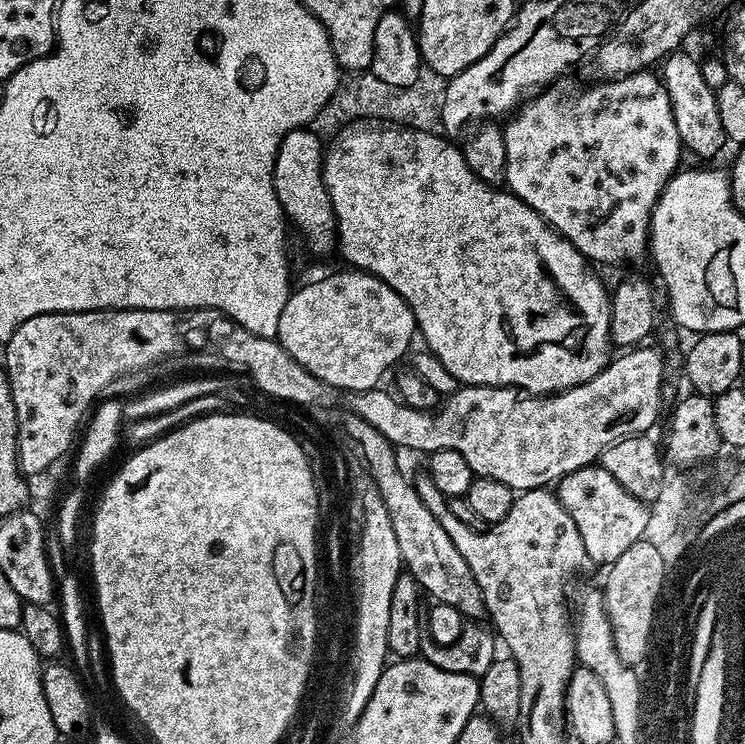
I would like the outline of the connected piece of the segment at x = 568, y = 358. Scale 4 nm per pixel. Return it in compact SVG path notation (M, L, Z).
M356 120L353 124L345 124L335 136L331 137L330 143L327 145L324 154L324 181L328 187L332 209L336 215L338 252L341 252L341 254L352 263L349 265L351 265L353 269L368 272L371 276L380 277L382 282L386 282L386 286L390 286L408 303L416 319L419 335L421 337L424 335L423 347L435 355L442 366L444 366L446 370L449 371L449 374L461 385L483 386L486 388L521 388L524 392L531 392L538 396L546 396L553 392L564 392L566 389L578 386L582 382L590 382L590 378L594 378L609 364L610 357L614 352L612 335L610 334L610 310L612 309L612 301L610 299L609 289L607 287L604 289L603 282L592 273L592 271L594 271L593 265L561 232L557 232L555 228L550 227L533 208L526 206L526 202L522 202L515 194L505 190L503 187L482 182L482 178L478 178L478 174L474 174L474 170L470 170L470 166L466 166L466 158L464 157L463 151L461 151L455 143L445 139L443 135L437 134L435 131L423 132L417 128L405 128L402 124L388 124L386 126L383 120Z

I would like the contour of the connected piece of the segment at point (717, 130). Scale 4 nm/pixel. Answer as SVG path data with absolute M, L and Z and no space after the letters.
M677 50L663 61L662 79L666 94L670 94L670 106L674 110L674 126L678 126L680 143L696 156L716 156L726 145L722 122L718 115L716 89L706 86L702 78L700 60L687 56L684 50Z

